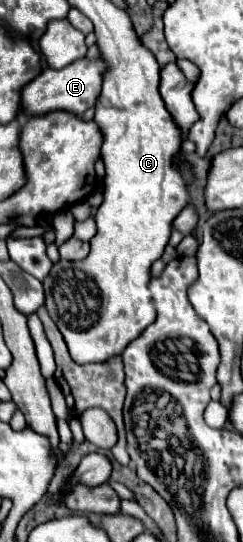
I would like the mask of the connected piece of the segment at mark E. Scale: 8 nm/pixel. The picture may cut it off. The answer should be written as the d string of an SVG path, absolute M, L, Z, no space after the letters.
M82 57L64 69L50 69L50 67L44 69L34 81L30 81L22 89L24 113L30 117L30 115L46 115L50 111L64 109L64 111L82 115L86 109L90 109L96 103L104 73L106 73L106 61L102 57L96 57L96 59Z

